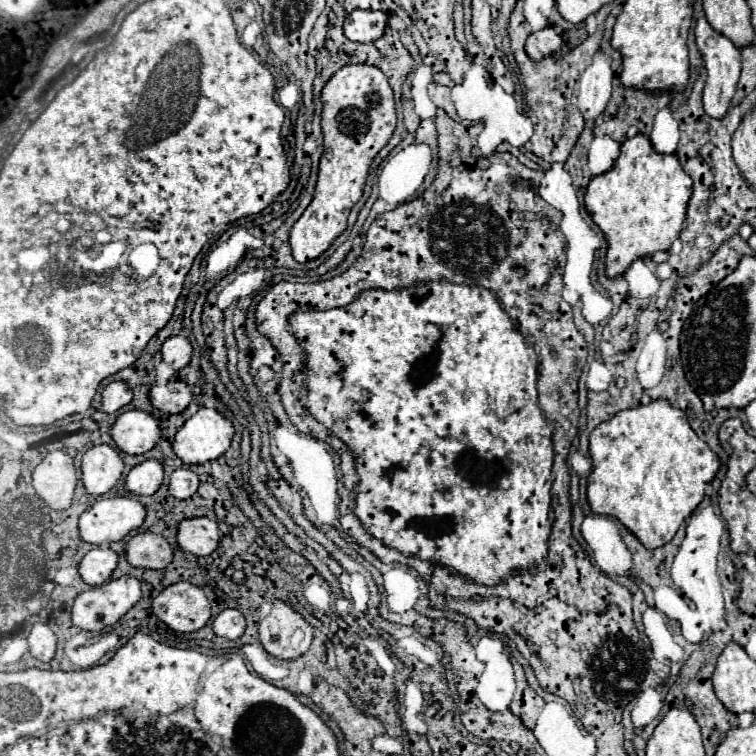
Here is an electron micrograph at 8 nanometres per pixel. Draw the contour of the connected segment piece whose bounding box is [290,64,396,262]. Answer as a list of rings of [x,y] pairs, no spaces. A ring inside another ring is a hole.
[[[350,64],[340,68],[322,88],[324,154],[314,190],[314,200],[290,230],[290,246],[296,262],[322,256],[346,230],[348,214],[360,200],[374,156],[388,144],[396,128],[396,106],[388,78],[380,68]]]

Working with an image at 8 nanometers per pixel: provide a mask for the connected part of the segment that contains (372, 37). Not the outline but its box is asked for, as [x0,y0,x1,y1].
[344,10,388,42]

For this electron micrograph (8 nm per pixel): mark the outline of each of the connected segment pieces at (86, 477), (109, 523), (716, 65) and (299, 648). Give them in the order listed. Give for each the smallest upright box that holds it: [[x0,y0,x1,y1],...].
[[82,444,124,496],[80,498,146,542],[694,16,740,120],[260,600,314,660]]

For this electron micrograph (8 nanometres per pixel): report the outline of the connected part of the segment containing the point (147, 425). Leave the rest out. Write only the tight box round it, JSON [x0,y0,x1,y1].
[112,410,162,454]

